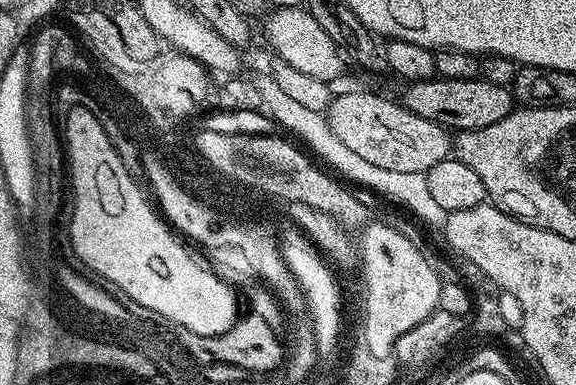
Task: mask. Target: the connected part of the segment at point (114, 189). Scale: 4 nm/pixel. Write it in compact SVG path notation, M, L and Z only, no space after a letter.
M77 106L67 110L68 125L64 129L64 151L68 156L68 179L74 182L74 213L69 216L68 224L68 242L74 246L74 251L95 271L98 275L103 275L106 283L115 283L120 285L120 289L124 289L124 293L128 293L128 297L132 297L132 301L140 301L140 305L144 305L148 309L152 309L156 313L160 313L164 317L168 317L168 321L176 321L176 325L180 325L184 329L192 329L198 335L223 335L229 327L239 318L238 303L234 300L234 291L222 279L217 279L212 272L206 267L201 267L196 260L190 256L190 251L185 247L183 240L168 226L167 220L155 208L150 208L150 203L146 200L144 192L138 188L136 180L130 176L131 169L122 161L116 149L109 140L105 129L101 127L100 121L92 115L88 109Z

